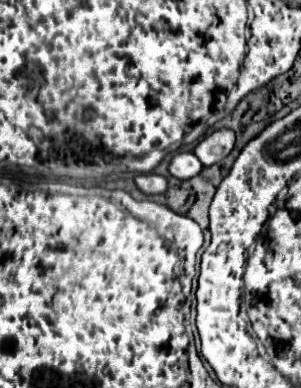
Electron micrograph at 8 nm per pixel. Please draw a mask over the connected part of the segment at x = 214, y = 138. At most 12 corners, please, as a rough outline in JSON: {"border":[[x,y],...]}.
{"border":[[232,130],[202,138],[192,152],[202,166],[224,160],[232,152]]}

